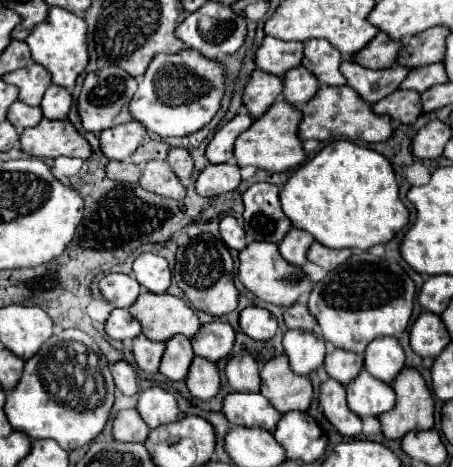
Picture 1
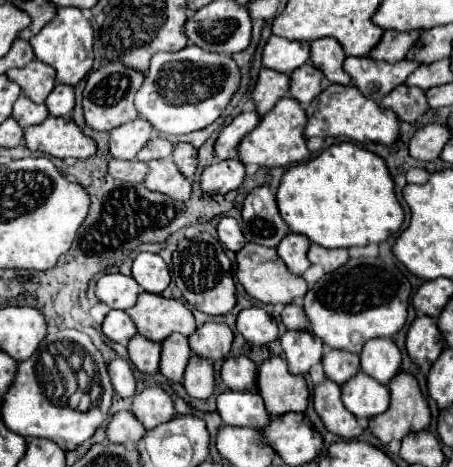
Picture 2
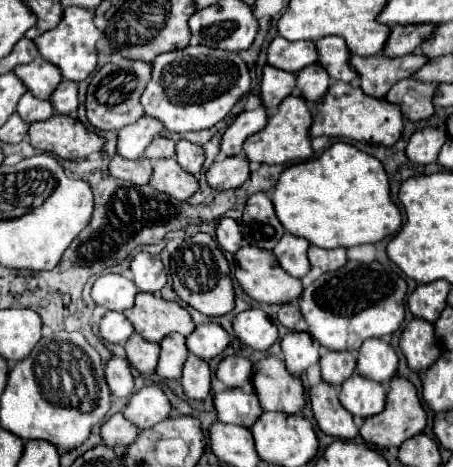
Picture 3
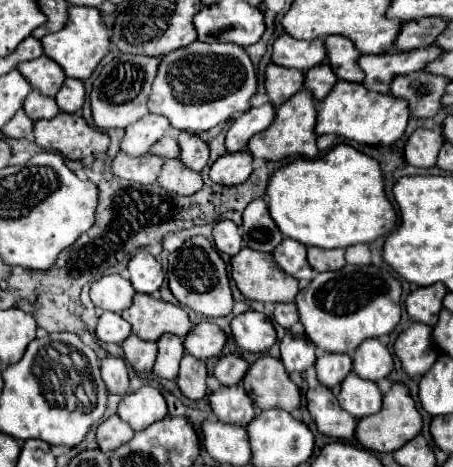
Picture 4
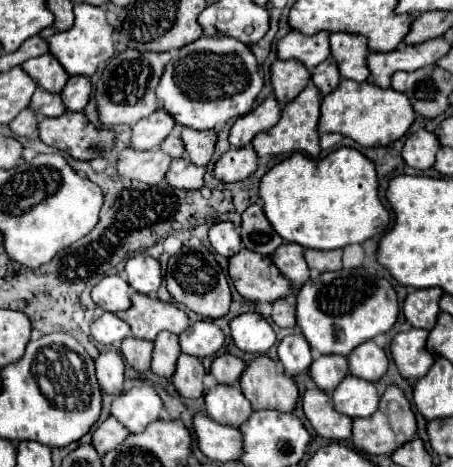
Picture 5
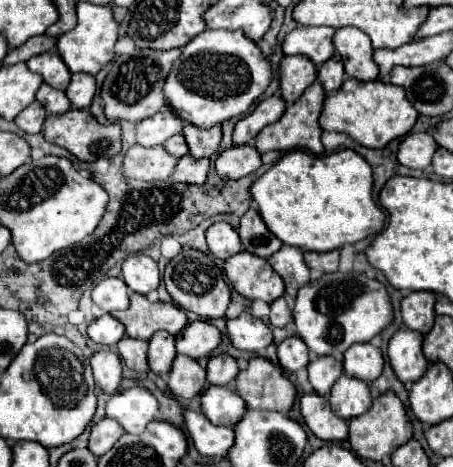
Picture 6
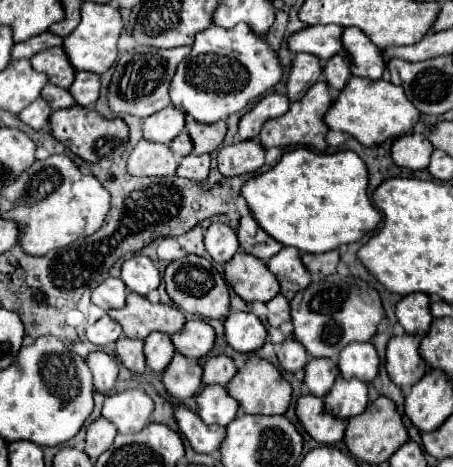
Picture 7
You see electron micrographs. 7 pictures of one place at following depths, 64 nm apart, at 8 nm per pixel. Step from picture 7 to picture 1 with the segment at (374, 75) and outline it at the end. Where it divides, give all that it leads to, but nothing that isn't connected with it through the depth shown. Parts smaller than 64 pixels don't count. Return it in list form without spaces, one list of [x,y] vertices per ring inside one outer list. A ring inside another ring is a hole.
[[[306,40],[304,42],[304,60],[302,66],[308,68],[320,84],[326,86],[344,86],[340,76],[342,56],[326,40]]]

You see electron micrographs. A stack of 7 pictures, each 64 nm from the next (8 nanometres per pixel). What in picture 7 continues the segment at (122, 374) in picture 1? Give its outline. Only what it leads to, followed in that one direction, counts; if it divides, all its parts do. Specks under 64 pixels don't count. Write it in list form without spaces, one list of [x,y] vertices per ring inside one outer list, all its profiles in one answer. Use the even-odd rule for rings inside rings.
[[[92,352],[88,354],[88,366],[94,376],[94,388],[102,394],[110,394],[116,378],[118,378],[118,362],[114,356],[108,356],[106,352]]]

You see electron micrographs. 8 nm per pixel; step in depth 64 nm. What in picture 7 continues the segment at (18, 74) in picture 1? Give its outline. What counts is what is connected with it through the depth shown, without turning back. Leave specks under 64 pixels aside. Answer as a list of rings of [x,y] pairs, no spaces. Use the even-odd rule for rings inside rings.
[[[50,48],[38,52],[36,56],[30,58],[30,64],[34,70],[44,72],[50,84],[56,84],[60,88],[70,88],[74,80],[74,68],[68,64],[68,58],[64,56],[62,48]]]

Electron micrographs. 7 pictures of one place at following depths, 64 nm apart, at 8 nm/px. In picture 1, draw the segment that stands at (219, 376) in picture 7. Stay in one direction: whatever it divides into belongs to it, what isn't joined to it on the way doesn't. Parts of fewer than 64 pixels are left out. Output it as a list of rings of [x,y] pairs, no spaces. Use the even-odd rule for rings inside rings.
[[[252,356],[230,358],[224,372],[236,392],[260,392],[260,366]]]

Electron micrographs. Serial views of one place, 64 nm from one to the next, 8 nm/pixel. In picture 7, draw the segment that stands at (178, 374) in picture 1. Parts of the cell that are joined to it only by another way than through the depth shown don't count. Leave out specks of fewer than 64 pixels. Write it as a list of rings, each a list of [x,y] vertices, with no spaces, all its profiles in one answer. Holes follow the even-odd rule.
[[[152,332],[146,340],[144,340],[144,356],[146,356],[146,364],[162,374],[164,368],[170,364],[172,356],[174,356],[176,348],[170,340],[170,334],[164,332]]]

